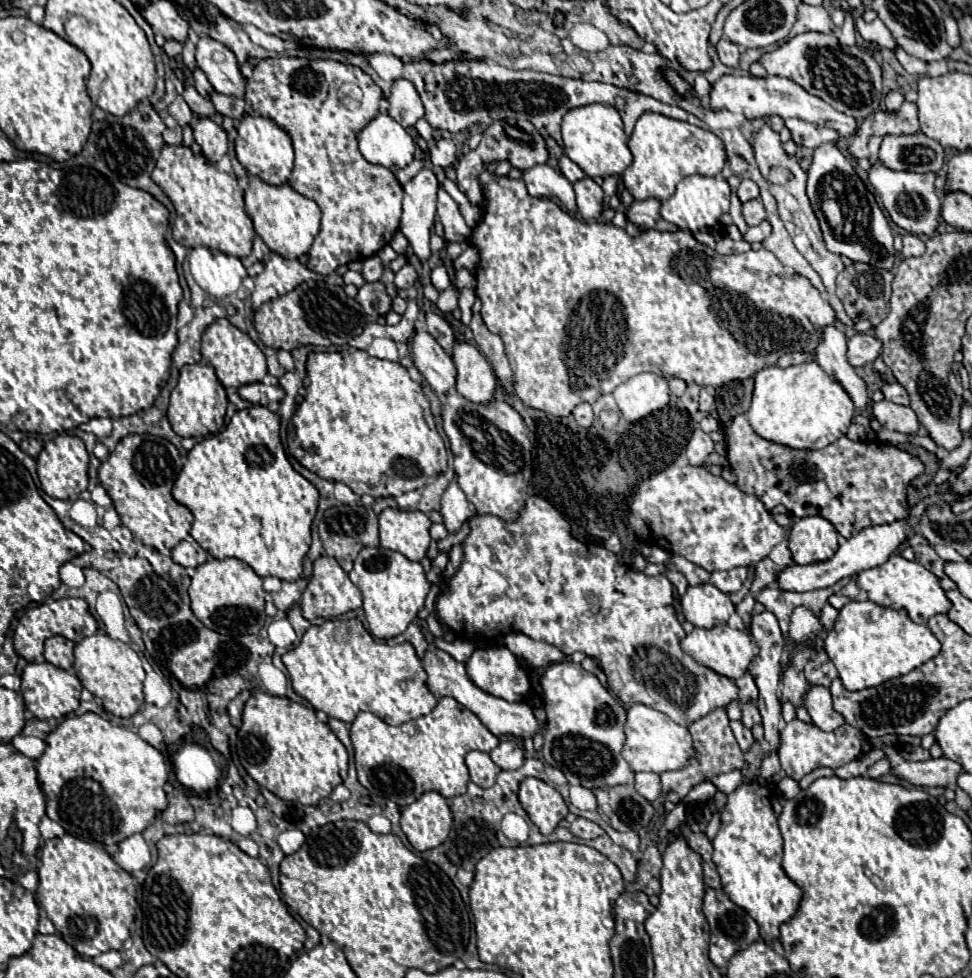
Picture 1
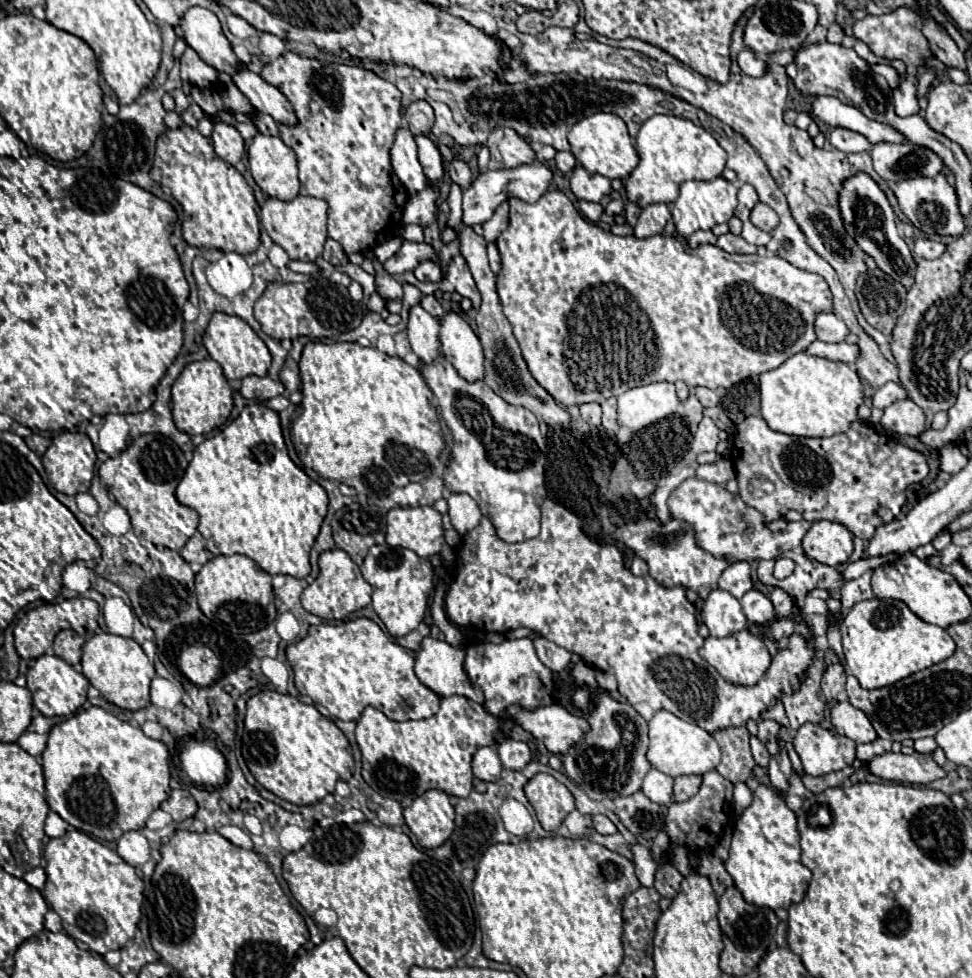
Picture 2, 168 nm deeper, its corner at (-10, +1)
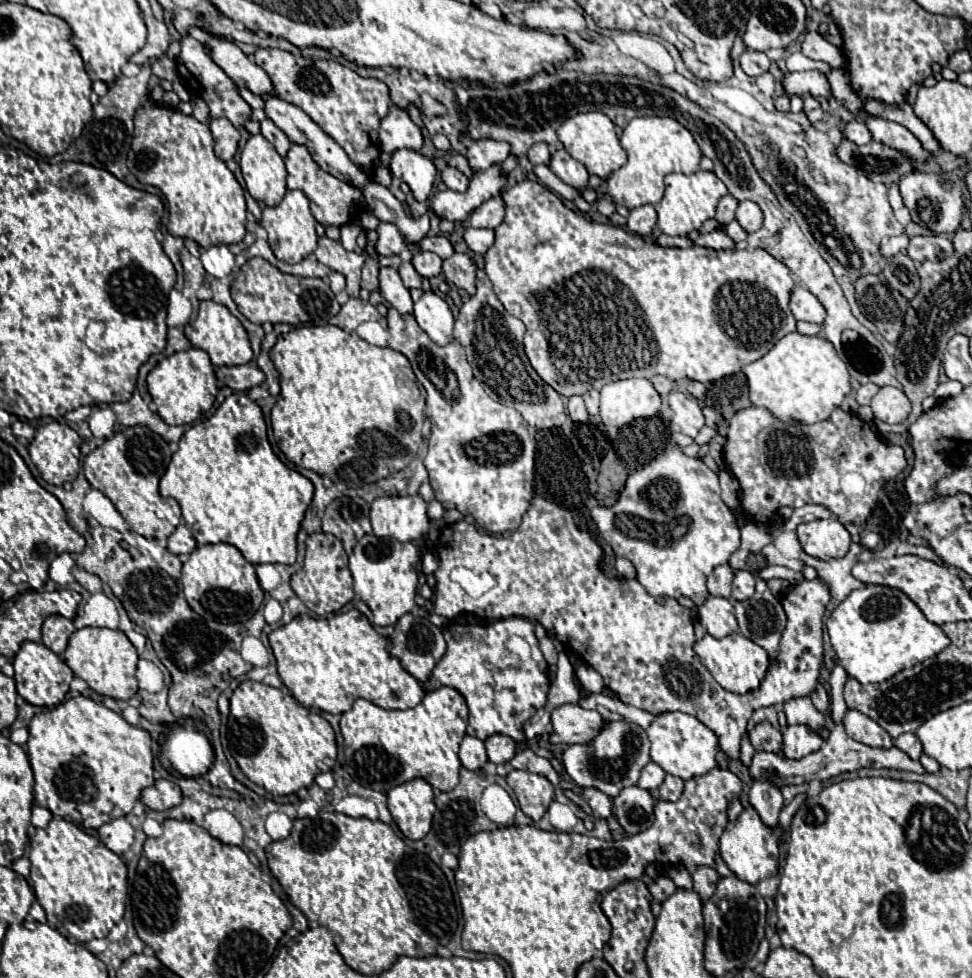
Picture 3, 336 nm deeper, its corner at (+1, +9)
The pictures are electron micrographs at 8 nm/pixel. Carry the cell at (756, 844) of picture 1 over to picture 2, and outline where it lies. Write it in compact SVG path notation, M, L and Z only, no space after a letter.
M759 784L753 792L751 806L747 806L735 822L729 860L725 862L735 888L749 904L771 910L787 910L791 904L797 904L805 898L811 882L811 870L801 864L799 854L801 848L795 814L787 808L785 800L773 786Z

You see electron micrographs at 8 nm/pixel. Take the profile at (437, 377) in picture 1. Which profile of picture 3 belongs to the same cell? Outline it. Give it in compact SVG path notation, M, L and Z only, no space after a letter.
M380 268L378 270L378 280L380 280L380 296L388 300L400 314L412 312L412 298L410 292L404 288L398 270L396 268Z

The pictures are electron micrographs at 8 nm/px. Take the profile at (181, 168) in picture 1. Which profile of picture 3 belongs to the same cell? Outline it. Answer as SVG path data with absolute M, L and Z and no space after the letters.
M144 104L134 114L134 138L126 156L128 170L142 184L152 184L162 190L168 200L168 232L172 236L198 242L202 248L216 244L238 244L246 234L246 202L244 190L226 168L226 164L214 154L214 138L208 124L198 122L194 116L184 116L180 110L168 106Z

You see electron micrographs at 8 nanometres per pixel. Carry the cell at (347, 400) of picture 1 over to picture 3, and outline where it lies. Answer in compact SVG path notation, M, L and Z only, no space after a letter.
M302 326L302 328L294 328L286 334L280 334L274 348L270 350L270 358L280 374L280 396L278 402L272 408L272 432L274 432L274 440L278 444L278 448L282 450L282 454L296 466L300 468L308 468L320 476L328 476L334 484L342 484L346 488L360 488L366 484L374 484L386 476L390 476L392 472L400 472L402 468L406 468L418 452L418 444L422 442L422 424L424 424L424 412L420 410L420 388L416 382L416 376L410 368L408 358L402 352L396 352L392 348L380 348L380 346L372 346L366 340L362 340L356 332L346 332L338 326Z

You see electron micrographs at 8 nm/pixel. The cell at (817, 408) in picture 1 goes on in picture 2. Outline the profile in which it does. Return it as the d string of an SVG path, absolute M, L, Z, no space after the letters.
M805 352L787 358L775 370L763 372L759 392L761 392L761 416L767 422L767 426L775 432L803 438L829 438L847 432L849 426L857 420L857 408L863 404L863 384L859 380L855 364L831 362L825 358L809 356Z

